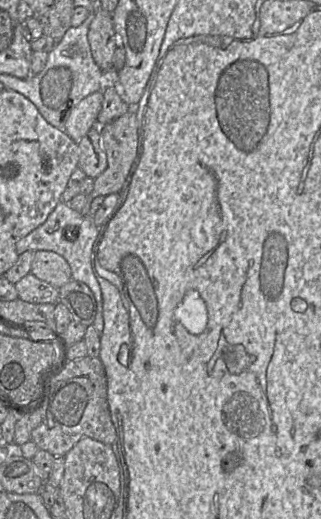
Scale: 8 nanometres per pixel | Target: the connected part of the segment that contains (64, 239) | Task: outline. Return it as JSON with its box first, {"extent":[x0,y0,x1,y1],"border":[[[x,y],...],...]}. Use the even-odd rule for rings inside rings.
{"extent":[16,201,104,337],"border":[[[60,201],[43,224],[16,240],[16,250],[19,255],[25,251],[47,250],[65,258],[71,268],[72,279],[85,283],[94,294],[96,315],[93,325],[101,337],[104,328],[102,291],[93,269],[93,252],[99,236],[100,228],[91,218],[73,210],[68,203]]]}

